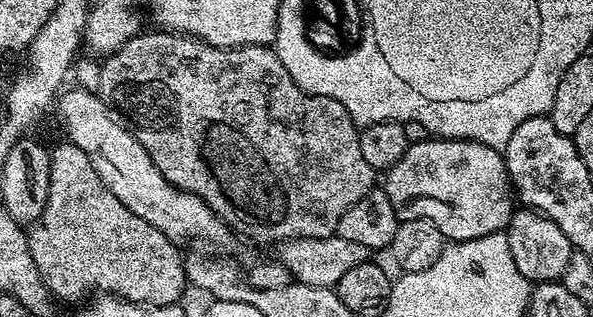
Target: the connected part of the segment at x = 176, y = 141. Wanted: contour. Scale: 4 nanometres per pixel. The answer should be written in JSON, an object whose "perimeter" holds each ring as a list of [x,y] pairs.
{"perimeter":[[[153,31],[157,33],[138,32],[126,45],[108,54],[100,62],[101,88],[99,96],[108,103],[109,108],[128,128],[132,129],[135,139],[143,143],[147,155],[159,167],[163,179],[167,179],[175,187],[188,193],[194,193],[203,199],[217,212],[218,217],[233,230],[234,234],[250,237],[253,241],[277,241],[288,243],[296,237],[323,239],[334,236],[339,219],[343,219],[343,211],[348,211],[354,203],[359,203],[363,195],[374,188],[375,170],[367,159],[363,159],[363,151],[359,148],[361,138],[359,127],[351,119],[347,107],[330,97],[320,97],[305,93],[287,75],[287,67],[279,59],[276,48],[269,45],[236,45],[234,49],[224,49],[209,45],[197,37],[186,37],[184,33],[172,31]]]}

